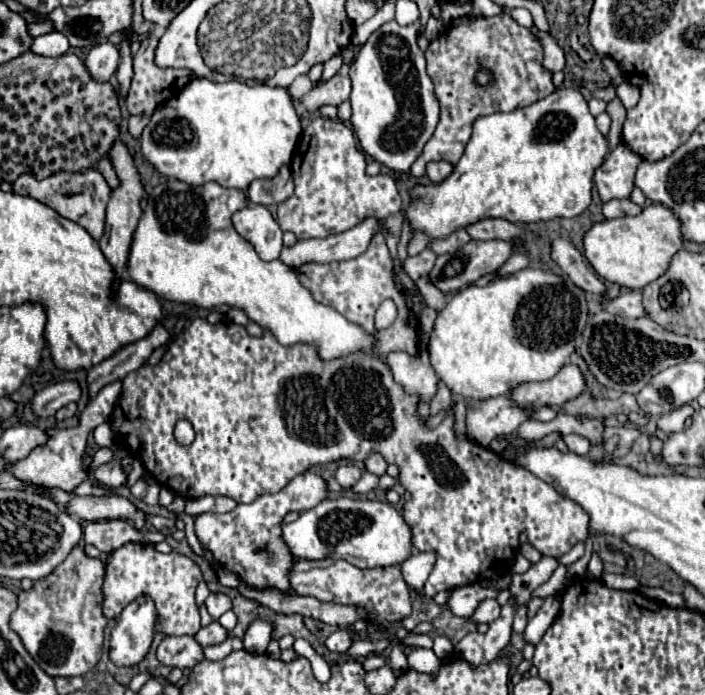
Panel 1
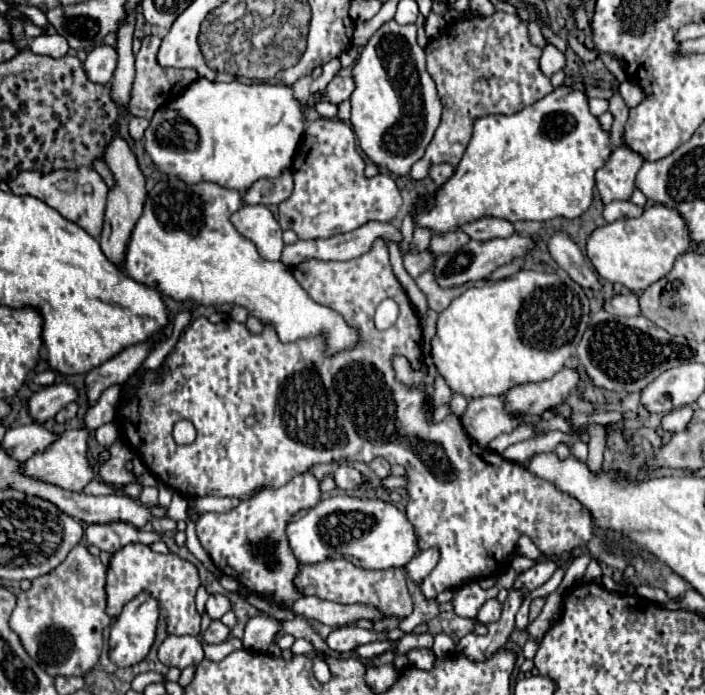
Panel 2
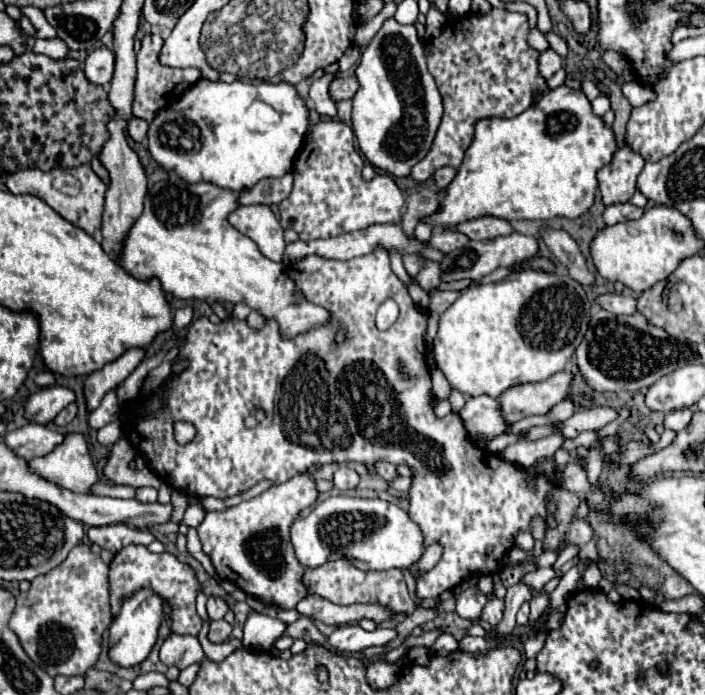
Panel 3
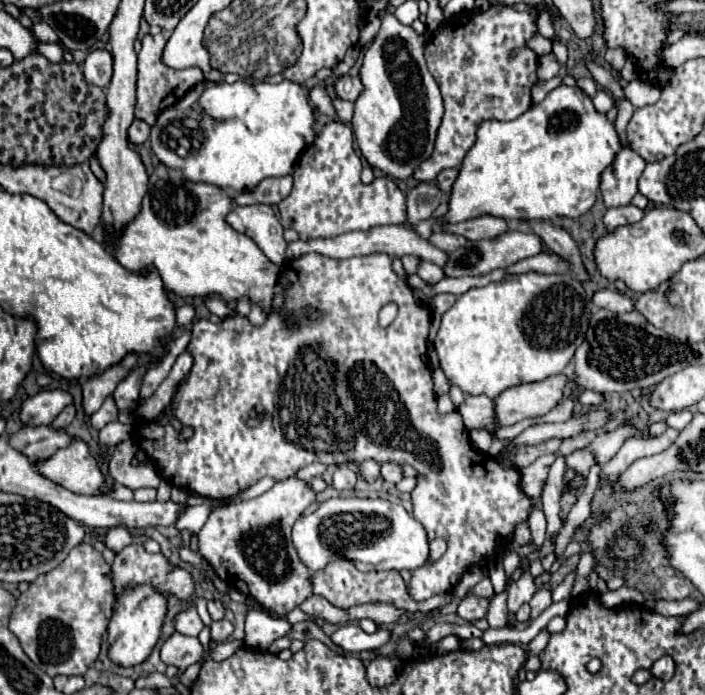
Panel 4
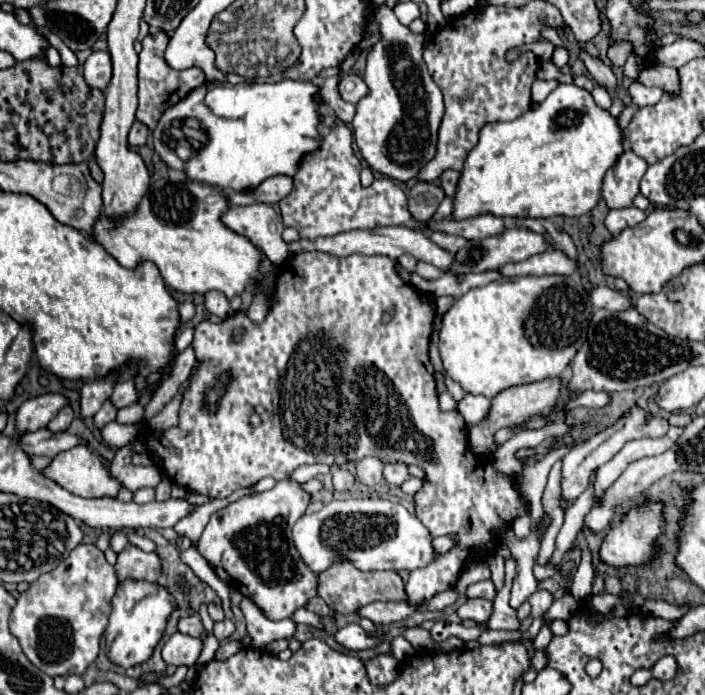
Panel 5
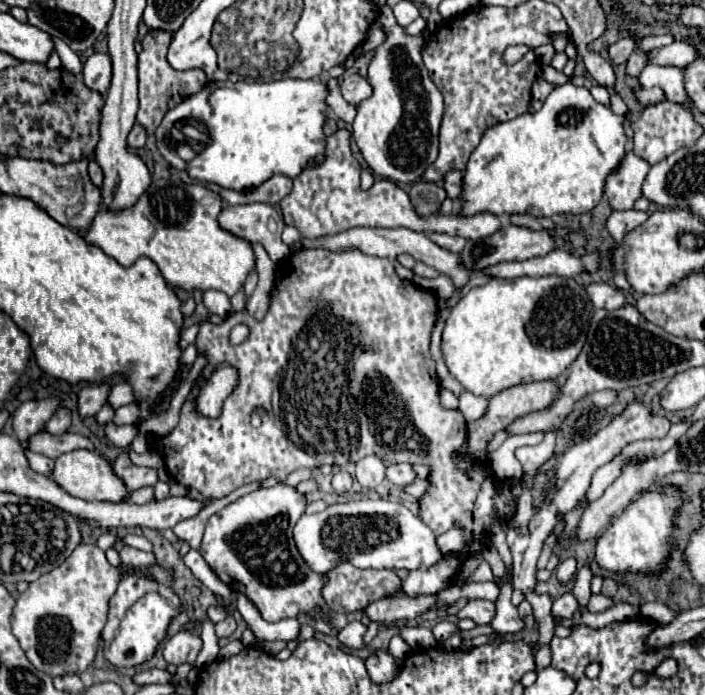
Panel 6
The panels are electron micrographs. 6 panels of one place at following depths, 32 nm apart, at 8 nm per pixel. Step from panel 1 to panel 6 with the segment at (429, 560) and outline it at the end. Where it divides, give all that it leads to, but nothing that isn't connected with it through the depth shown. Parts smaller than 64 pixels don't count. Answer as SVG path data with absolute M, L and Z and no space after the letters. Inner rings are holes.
M452 526L448 532L438 536L438 546L444 552L462 552L466 548L466 540L464 540L464 532L460 532L460 526Z

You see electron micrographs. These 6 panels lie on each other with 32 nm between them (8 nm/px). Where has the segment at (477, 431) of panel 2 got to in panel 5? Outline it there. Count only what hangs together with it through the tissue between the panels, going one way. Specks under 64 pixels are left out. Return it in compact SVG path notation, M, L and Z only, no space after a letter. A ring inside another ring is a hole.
M464 394L464 398L458 402L458 412L464 416L466 424L476 424L488 416L490 400L486 396L474 396Z

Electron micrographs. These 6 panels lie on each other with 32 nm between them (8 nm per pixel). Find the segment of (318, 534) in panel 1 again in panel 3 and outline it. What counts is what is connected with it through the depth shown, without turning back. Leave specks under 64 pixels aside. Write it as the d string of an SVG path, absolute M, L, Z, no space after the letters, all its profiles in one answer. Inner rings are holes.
M328 498L308 516L298 518L292 524L290 534L296 556L306 568L320 568L320 564L326 564L328 560L346 558L360 570L402 570L418 564L420 556L426 552L420 526L400 506L380 498Z

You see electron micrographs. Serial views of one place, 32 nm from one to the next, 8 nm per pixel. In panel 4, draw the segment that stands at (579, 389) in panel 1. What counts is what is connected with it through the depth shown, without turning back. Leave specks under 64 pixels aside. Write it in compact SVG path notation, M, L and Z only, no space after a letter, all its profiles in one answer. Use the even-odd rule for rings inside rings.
M550 376L542 382L520 384L496 396L496 424L512 426L524 418L548 414L560 400L566 376Z

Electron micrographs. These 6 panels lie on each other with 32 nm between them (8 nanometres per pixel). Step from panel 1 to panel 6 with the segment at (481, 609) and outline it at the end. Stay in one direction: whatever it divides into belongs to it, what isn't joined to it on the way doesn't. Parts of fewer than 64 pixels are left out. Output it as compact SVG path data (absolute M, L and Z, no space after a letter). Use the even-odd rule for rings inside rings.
M506 580L506 584L500 590L500 596L496 600L496 616L494 616L490 626L498 634L520 634L520 632L524 632L524 620L520 618L518 608L510 600L512 590L508 588L508 584L510 582Z

